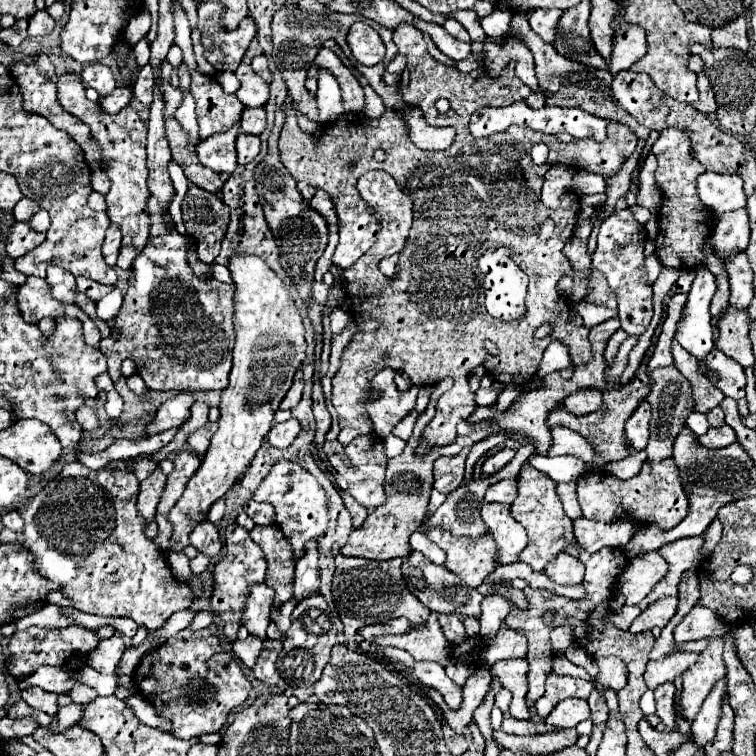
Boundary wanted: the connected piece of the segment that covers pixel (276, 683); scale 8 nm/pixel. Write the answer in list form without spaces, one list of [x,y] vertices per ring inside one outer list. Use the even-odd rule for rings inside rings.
[[[266,638],[264,640],[264,648],[262,648],[262,652],[256,658],[256,664],[252,668],[252,674],[254,674],[254,678],[262,680],[266,686],[278,688],[280,692],[284,692],[286,684],[284,684],[284,680],[280,678],[280,674],[276,670],[276,658],[278,658],[280,650],[282,650],[282,642],[280,640]]]

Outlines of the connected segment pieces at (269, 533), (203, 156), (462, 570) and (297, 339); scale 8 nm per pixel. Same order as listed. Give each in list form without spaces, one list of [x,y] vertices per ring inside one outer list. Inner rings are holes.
[[[254,526],[250,538],[262,548],[264,558],[268,562],[266,584],[274,588],[276,598],[274,604],[280,606],[292,598],[292,580],[294,580],[294,562],[292,562],[292,546],[280,534],[280,528],[274,526]]]
[[[234,126],[230,132],[200,140],[196,146],[200,162],[214,172],[232,174],[234,168],[238,166],[236,164],[236,148],[234,148],[238,132],[240,132],[240,126]]]
[[[420,526],[432,542],[436,542],[446,552],[446,568],[452,570],[466,586],[474,586],[474,580],[484,580],[498,566],[498,546],[490,532],[480,534],[478,538],[454,536],[448,530]]]
[[[248,254],[234,256],[228,268],[236,286],[234,360],[228,386],[220,394],[218,430],[214,432],[210,448],[202,458],[200,468],[190,478],[180,502],[176,502],[168,514],[168,522],[172,524],[172,552],[182,552],[188,546],[188,534],[194,530],[194,526],[206,518],[210,506],[222,498],[244,474],[256,450],[262,446],[264,436],[272,428],[274,412],[288,392],[306,352],[302,318],[282,280],[260,258]]]

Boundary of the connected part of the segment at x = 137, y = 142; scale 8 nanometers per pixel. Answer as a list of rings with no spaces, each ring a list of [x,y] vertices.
[[[64,74],[58,78],[58,100],[62,108],[82,120],[84,124],[90,126],[92,140],[98,144],[102,150],[102,168],[110,180],[110,190],[104,196],[106,198],[106,214],[114,224],[120,226],[122,232],[122,248],[118,254],[118,268],[128,270],[132,266],[132,260],[144,250],[148,242],[148,230],[150,230],[150,216],[146,210],[146,178],[148,178],[148,168],[146,168],[146,124],[142,116],[126,106],[118,114],[108,114],[100,108],[98,102],[90,102],[84,96],[84,84],[80,82],[80,76],[74,74]]]

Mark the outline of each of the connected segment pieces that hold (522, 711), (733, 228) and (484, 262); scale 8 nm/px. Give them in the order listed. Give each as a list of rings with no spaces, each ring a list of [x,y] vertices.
[[[500,660],[490,666],[490,672],[500,680],[502,688],[512,692],[512,704],[510,714],[518,720],[530,718],[528,706],[526,706],[526,662],[524,660]]]
[[[738,208],[718,216],[710,242],[714,246],[714,252],[724,260],[728,254],[736,250],[746,250],[748,238],[750,238],[748,212],[746,208]]]
[[[498,248],[498,250],[486,250],[478,258],[480,272],[484,274],[484,294],[486,294],[486,310],[492,318],[504,320],[504,322],[514,322],[524,318],[526,306],[524,306],[524,296],[526,296],[526,286],[528,286],[528,276],[512,262],[510,250],[508,248]]]

